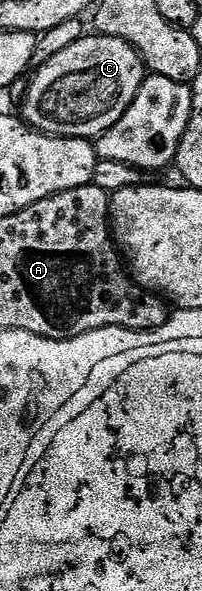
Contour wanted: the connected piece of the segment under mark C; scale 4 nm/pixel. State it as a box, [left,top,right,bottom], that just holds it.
[20,33,147,140]

